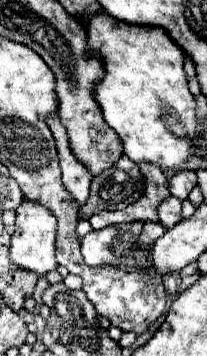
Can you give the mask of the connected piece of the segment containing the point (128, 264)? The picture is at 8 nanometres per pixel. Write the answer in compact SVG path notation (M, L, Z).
M122 224L122 226L106 226L102 230L92 230L82 238L82 256L84 262L92 268L112 266L124 272L134 270L134 250L136 238L140 236L142 224Z

